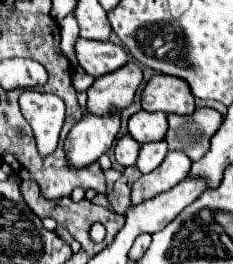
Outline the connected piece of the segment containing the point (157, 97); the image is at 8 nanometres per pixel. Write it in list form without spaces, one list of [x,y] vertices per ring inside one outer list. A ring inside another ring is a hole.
[[[155,74],[143,90],[141,106],[147,112],[191,114],[195,110],[195,96],[185,80],[169,74]]]

